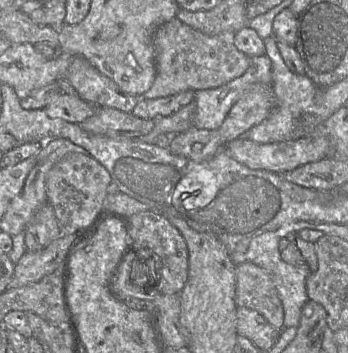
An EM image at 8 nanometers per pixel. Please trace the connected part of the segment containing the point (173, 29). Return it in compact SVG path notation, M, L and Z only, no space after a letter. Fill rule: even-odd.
M177 17L160 25L153 35L156 75L142 98L158 98L185 90L213 89L241 77L250 66L250 57L234 44L233 32L209 36L184 24Z

